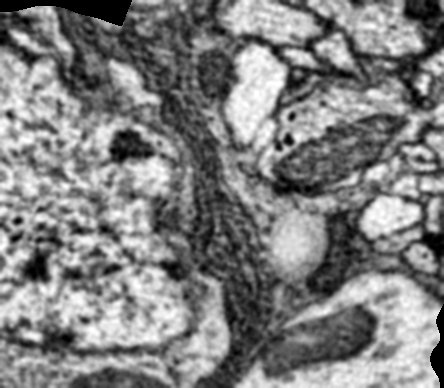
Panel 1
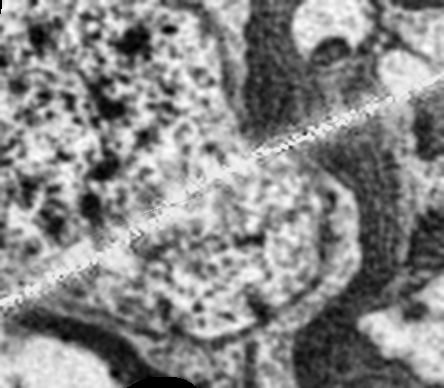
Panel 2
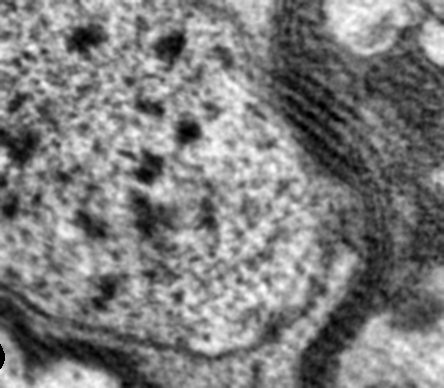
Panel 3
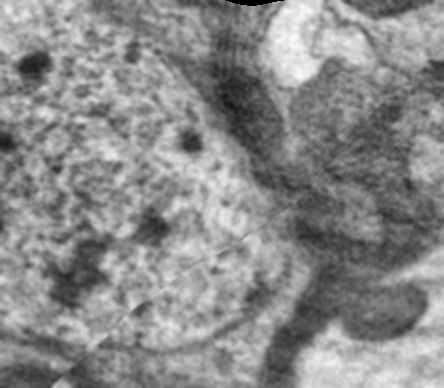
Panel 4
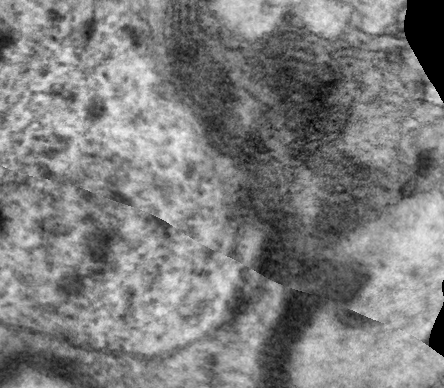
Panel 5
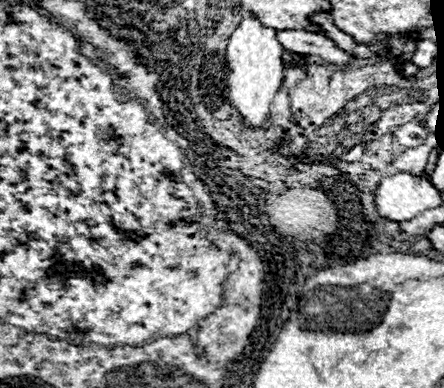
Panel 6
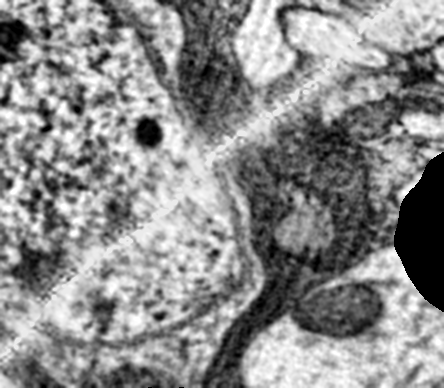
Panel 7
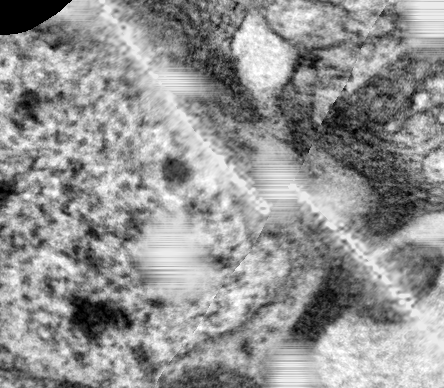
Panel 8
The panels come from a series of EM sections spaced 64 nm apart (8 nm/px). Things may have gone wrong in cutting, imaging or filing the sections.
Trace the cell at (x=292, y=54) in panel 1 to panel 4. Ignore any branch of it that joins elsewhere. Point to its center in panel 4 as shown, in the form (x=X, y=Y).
(x=387, y=76)

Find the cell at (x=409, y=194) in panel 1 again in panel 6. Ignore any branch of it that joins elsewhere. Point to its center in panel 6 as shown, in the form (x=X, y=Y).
(x=414, y=161)

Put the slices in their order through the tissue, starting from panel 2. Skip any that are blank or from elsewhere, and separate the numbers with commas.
2, 3, 5, 4, 7, 8, 6, 1

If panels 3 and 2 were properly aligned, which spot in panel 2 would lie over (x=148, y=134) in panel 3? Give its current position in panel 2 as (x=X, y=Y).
(x=107, y=138)

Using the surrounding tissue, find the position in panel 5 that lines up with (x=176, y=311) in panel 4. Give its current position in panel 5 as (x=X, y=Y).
(x=159, y=315)

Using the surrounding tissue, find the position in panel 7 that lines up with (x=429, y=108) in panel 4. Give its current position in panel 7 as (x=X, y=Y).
(x=403, y=115)

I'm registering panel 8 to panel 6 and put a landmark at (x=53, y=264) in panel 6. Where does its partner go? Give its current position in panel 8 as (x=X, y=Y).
(x=77, y=309)

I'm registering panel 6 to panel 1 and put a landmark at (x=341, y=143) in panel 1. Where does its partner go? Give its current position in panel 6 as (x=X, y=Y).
(x=339, y=125)

